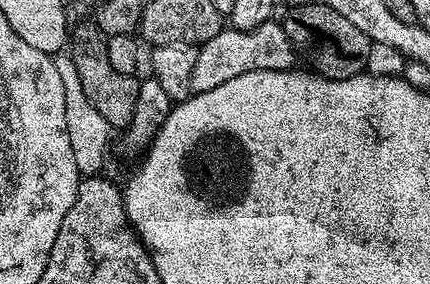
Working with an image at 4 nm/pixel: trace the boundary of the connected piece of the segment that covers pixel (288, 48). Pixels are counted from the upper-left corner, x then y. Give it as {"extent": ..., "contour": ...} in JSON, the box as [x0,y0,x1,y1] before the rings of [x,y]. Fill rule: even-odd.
{"extent":[191,21,293,92],"contour":[[[277,21],[259,25],[259,29],[254,31],[223,29],[218,35],[211,37],[211,41],[200,44],[195,73],[191,73],[191,85],[194,92],[210,91],[243,73],[288,71],[293,66],[293,43]]]}

